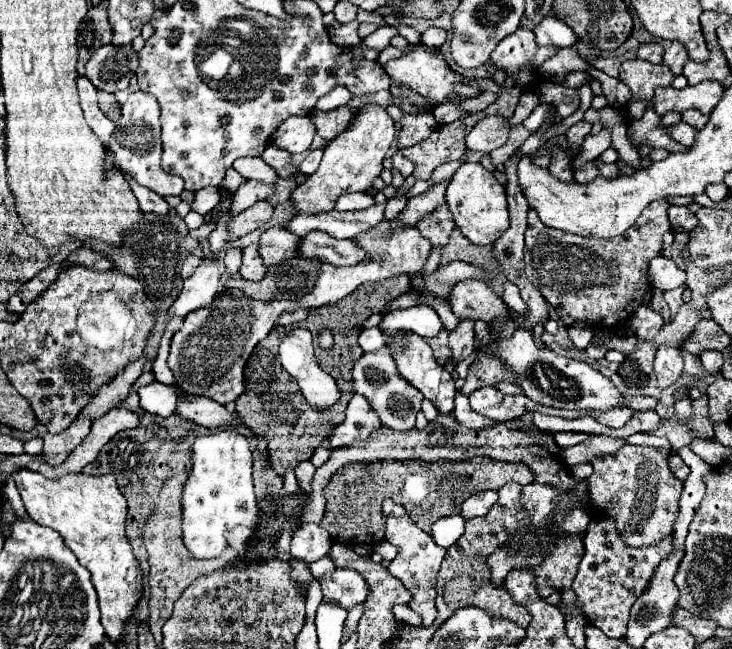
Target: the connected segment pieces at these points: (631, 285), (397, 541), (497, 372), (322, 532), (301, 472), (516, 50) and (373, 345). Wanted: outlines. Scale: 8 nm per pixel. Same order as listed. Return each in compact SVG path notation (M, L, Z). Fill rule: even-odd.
M662 199L650 203L650 207L646 207L646 211L638 217L638 223L634 223L634 227L610 239L590 239L590 237L580 237L574 233L550 229L538 219L536 211L530 209L528 229L526 229L526 247L524 247L524 273L530 279L530 283L534 283L534 287L540 289L544 299L556 309L564 325L576 323L578 319L586 319L586 323L594 327L612 327L628 319L644 303L644 295L650 291L648 263L650 259L660 255L662 235L670 229L666 209L668 209L668 203Z
M392 499L384 501L384 519L386 519L386 539L398 547L398 555L396 559L390 563L388 571L394 573L394 577L398 577L412 593L412 601L410 607L424 619L424 623L428 625L430 621L436 619L436 575L440 569L440 563L446 555L446 549L438 547L432 543L430 535L424 533L420 527L416 527L412 523L412 519L408 517L408 513L404 511L402 505L394 503Z
M476 351L476 361L470 365L468 377L464 379L460 393L468 397L476 389L482 389L486 385L494 385L498 381L514 383L514 373L506 371L506 367L502 367L502 361L498 357L494 357L494 355L488 357L488 355Z
M302 523L292 535L290 551L298 559L306 559L306 563L312 563L322 559L330 551L330 547L332 547L332 539L324 527L316 523Z
M302 461L302 463L294 469L296 479L298 479L298 485L300 485L300 489L302 489L306 495L312 493L312 477L314 477L314 471L316 471L316 467L312 465L312 461Z
M518 27L516 33L508 35L496 45L496 49L492 51L492 63L496 67L504 67L506 73L516 79L524 63L532 61L534 67L540 67L540 63L544 63L556 51L558 47L540 47L534 41L534 33L530 29Z
M378 327L372 329L364 329L360 333L360 347L362 351L378 351L380 347L384 347L384 335Z

